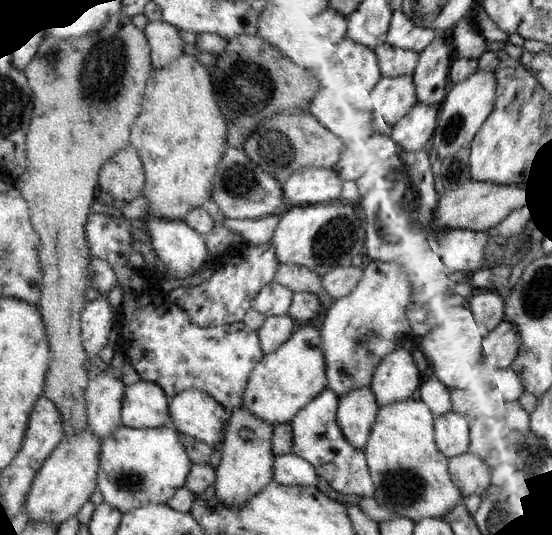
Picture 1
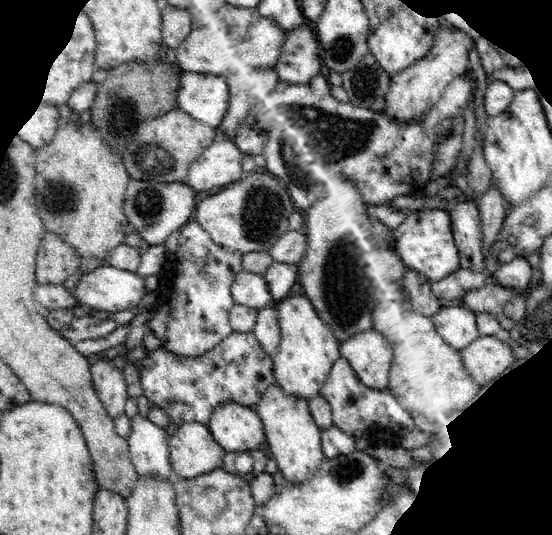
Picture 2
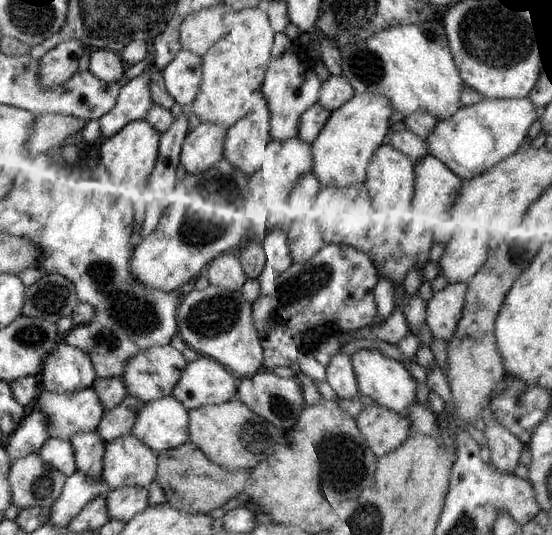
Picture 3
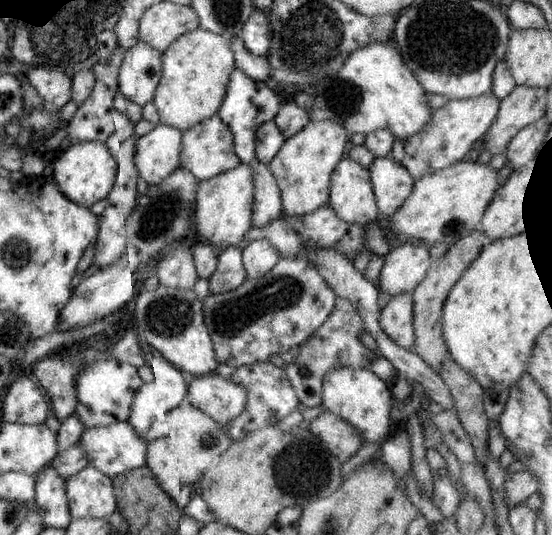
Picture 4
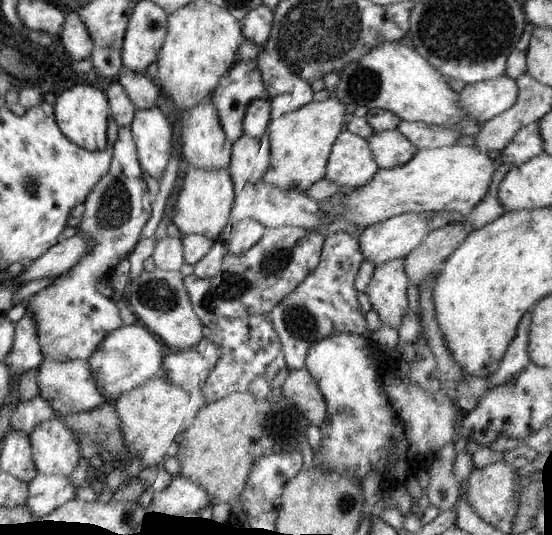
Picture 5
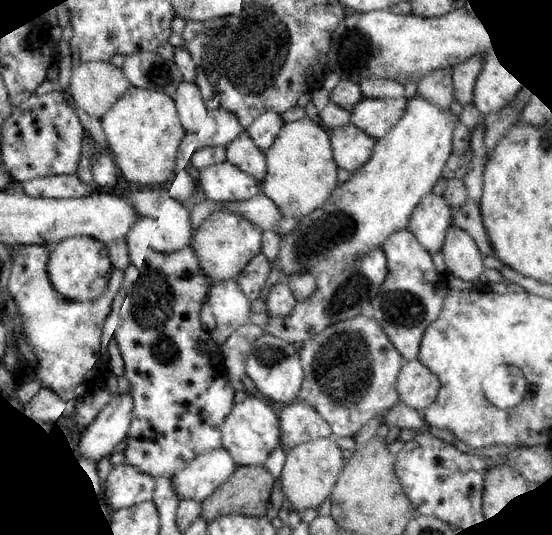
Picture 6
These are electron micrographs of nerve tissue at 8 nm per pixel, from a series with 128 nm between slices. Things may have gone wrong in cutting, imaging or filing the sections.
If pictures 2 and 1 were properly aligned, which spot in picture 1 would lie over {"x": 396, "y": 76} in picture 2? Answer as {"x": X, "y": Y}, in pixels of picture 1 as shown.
{"x": 485, "y": 173}

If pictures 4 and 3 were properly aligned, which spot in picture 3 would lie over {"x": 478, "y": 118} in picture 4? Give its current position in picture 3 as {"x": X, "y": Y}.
{"x": 522, "y": 118}

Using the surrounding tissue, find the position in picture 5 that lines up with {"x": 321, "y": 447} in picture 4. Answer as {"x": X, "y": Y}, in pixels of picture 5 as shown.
{"x": 303, "y": 405}

